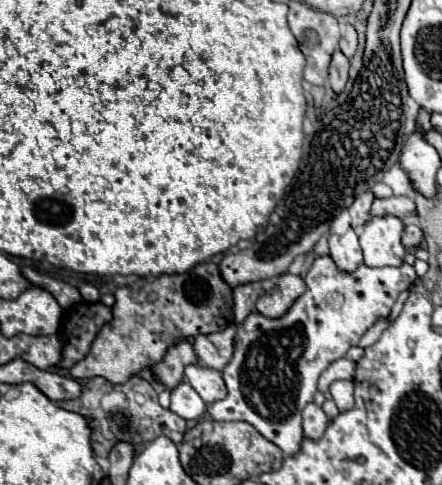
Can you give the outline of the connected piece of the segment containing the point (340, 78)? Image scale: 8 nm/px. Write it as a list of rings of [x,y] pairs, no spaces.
[[[337,50],[333,54],[331,68],[329,68],[329,84],[331,84],[335,94],[341,94],[345,90],[345,84],[347,84],[347,78],[349,78],[347,70],[349,70],[349,60],[345,58],[345,54],[341,54]]]

